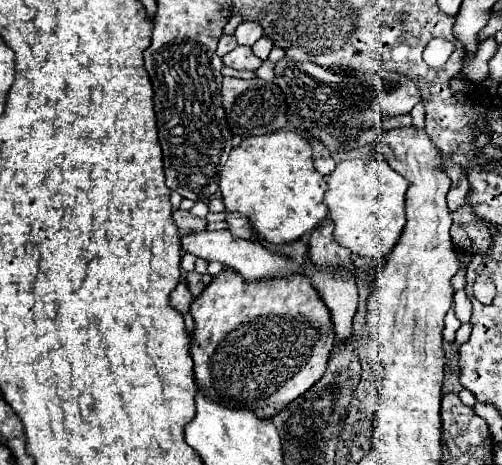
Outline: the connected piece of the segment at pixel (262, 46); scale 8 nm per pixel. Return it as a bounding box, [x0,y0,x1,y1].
[252,37,272,59]

